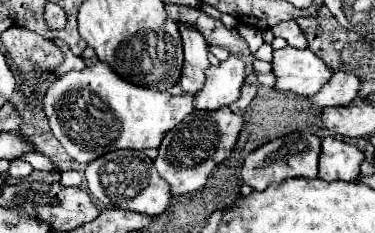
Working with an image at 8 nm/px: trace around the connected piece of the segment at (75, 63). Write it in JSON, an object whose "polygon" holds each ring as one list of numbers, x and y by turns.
{"polygon":[[62,42,62,46,64,46,64,48,60,48,60,50,64,52,64,62,56,68,56,74,62,76,62,74,68,72,68,70,80,70,80,68,84,68,84,60,82,60,80,56,72,54,72,50,68,48,66,42]]}

